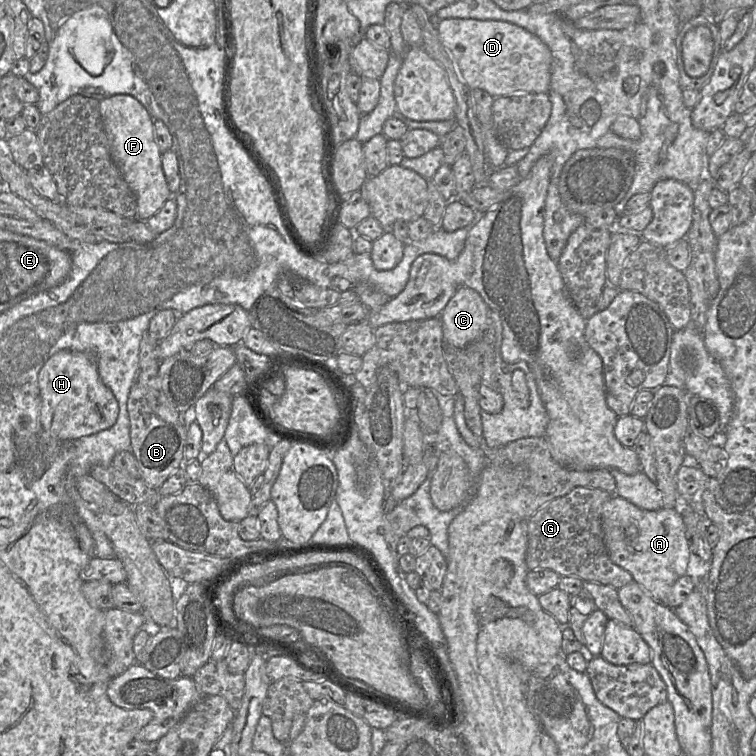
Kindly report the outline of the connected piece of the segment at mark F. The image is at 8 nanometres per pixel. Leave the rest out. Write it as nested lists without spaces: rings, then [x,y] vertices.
[[[117,94],[100,100],[99,111],[112,159],[136,195],[137,210],[133,219],[146,221],[173,196],[162,169],[162,152],[154,140],[153,118],[136,98],[128,94]]]

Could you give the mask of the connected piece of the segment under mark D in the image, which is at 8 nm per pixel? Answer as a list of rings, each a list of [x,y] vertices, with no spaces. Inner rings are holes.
[[[472,18],[441,19],[436,24],[439,37],[452,55],[461,82],[487,91],[493,97],[518,93],[547,93],[550,87],[552,55],[548,46],[536,35],[515,24],[497,20]]]

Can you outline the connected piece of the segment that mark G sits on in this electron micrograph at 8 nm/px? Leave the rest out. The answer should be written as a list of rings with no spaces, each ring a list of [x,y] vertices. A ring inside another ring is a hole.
[[[578,487],[537,510],[527,522],[528,569],[550,569],[561,577],[574,576],[616,589],[630,583],[632,575],[611,561],[604,543],[602,508],[612,496],[604,490]]]

